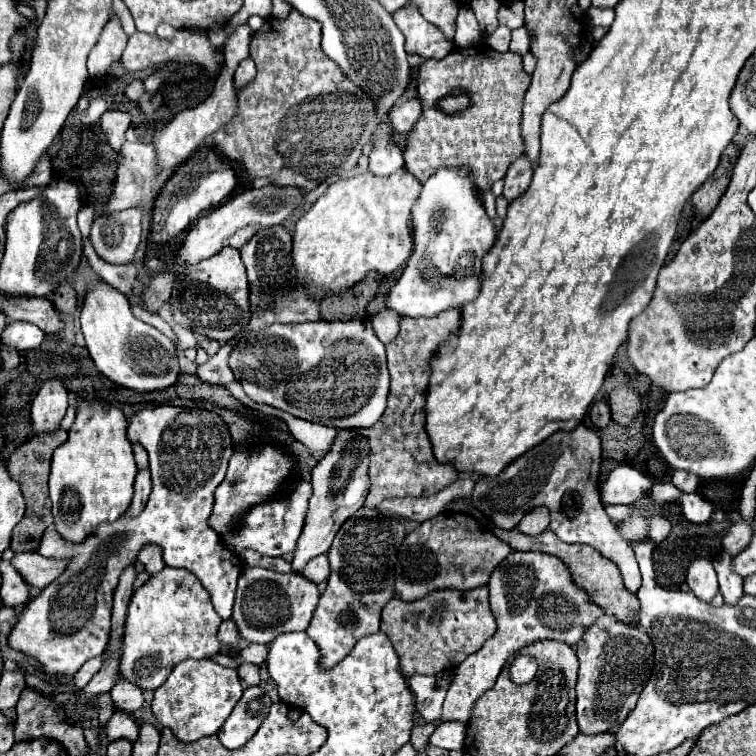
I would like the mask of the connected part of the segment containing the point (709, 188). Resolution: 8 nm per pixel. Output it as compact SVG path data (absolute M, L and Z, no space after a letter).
M731 142L723 150L721 162L719 162L715 174L693 194L693 206L697 210L697 216L707 218L713 212L713 208L719 204L719 200L721 200L721 196L731 180L735 162L737 162L737 146Z

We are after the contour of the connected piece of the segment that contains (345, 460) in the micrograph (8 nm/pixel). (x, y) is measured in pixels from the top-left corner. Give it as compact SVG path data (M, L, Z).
M343 430L337 436L331 452L311 472L313 496L309 500L305 526L303 526L303 532L297 540L295 556L291 562L295 574L299 574L311 558L327 554L327 550L331 548L331 542L333 542L337 530L341 528L341 524L347 518L351 518L363 506L363 502L369 494L369 486L371 486L371 482L367 478L367 468L369 468L367 450L369 450L369 446L367 446L365 438L359 438L353 430Z

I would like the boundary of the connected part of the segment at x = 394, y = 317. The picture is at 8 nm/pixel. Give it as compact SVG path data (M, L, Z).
M381 310L379 314L371 318L371 324L373 324L373 332L377 334L377 338L383 344L389 344L395 340L399 332L399 314L395 310Z

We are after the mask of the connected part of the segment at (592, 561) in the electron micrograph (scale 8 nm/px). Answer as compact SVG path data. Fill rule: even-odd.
M493 528L493 532L503 540L507 542L509 546L513 546L515 550L533 550L533 552L545 552L545 554L553 554L557 558L561 558L565 562L565 566L569 568L571 572L571 578L573 582L583 588L591 600L595 604L599 604L607 614L611 616L617 616L617 620L625 622L625 624L631 624L635 620L635 614L639 610L639 600L635 594L627 592L627 588L623 586L621 582L621 574L619 574L619 568L609 560L609 558L603 558L595 548L587 546L587 544L565 544L563 540L559 540L555 536L555 532L551 530L545 530L543 534L539 536L527 536L527 534L519 534L519 530L497 530Z

